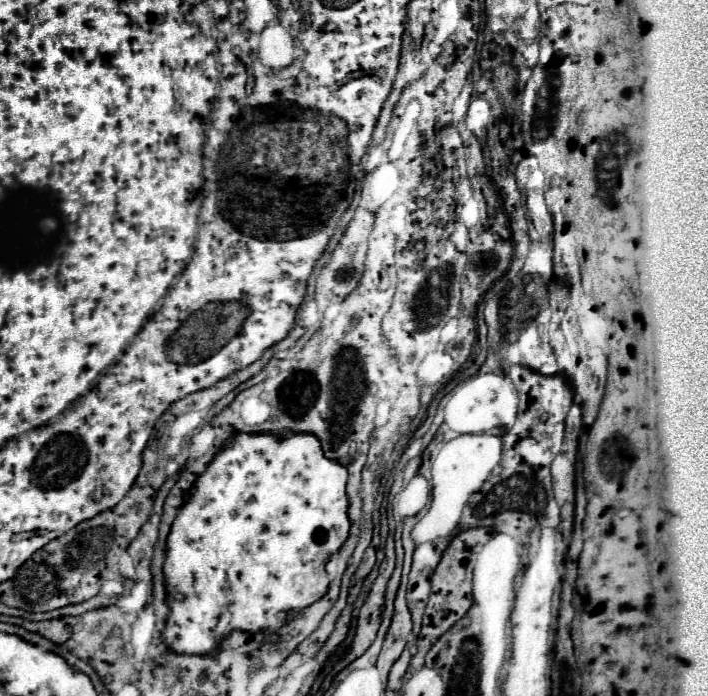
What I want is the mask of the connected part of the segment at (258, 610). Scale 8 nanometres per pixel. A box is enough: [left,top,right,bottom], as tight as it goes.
[163,431,353,655]

